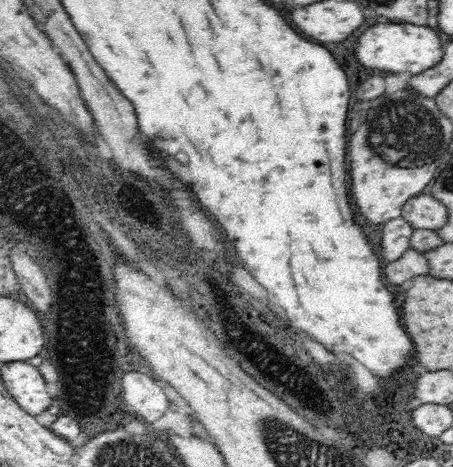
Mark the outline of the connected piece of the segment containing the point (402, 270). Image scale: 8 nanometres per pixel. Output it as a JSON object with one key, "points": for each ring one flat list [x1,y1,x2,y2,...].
{"points":[[408,248,406,253,384,267,384,275,392,285,400,285,404,281,414,280,418,276,427,275,430,266,422,252]]}

